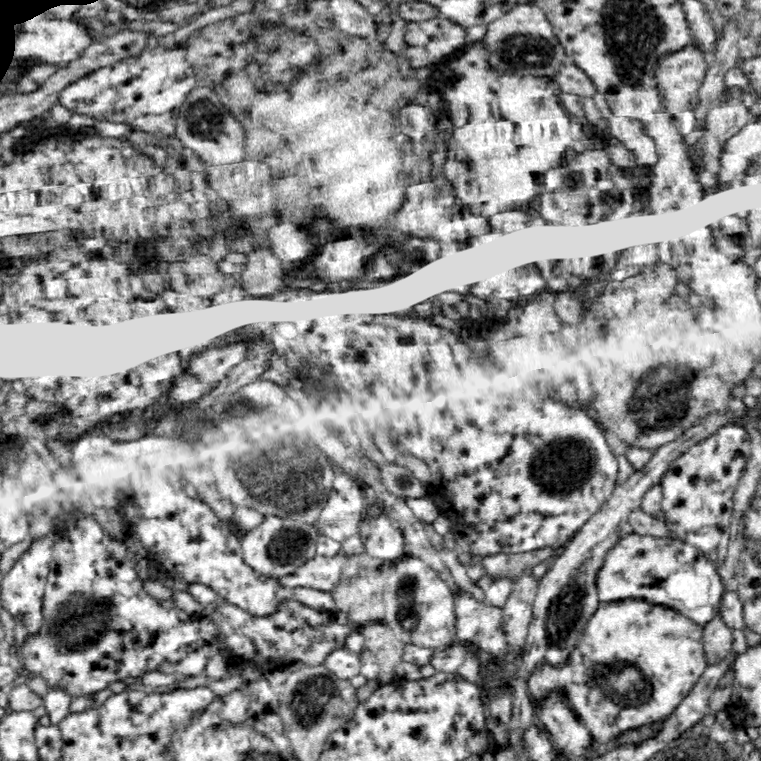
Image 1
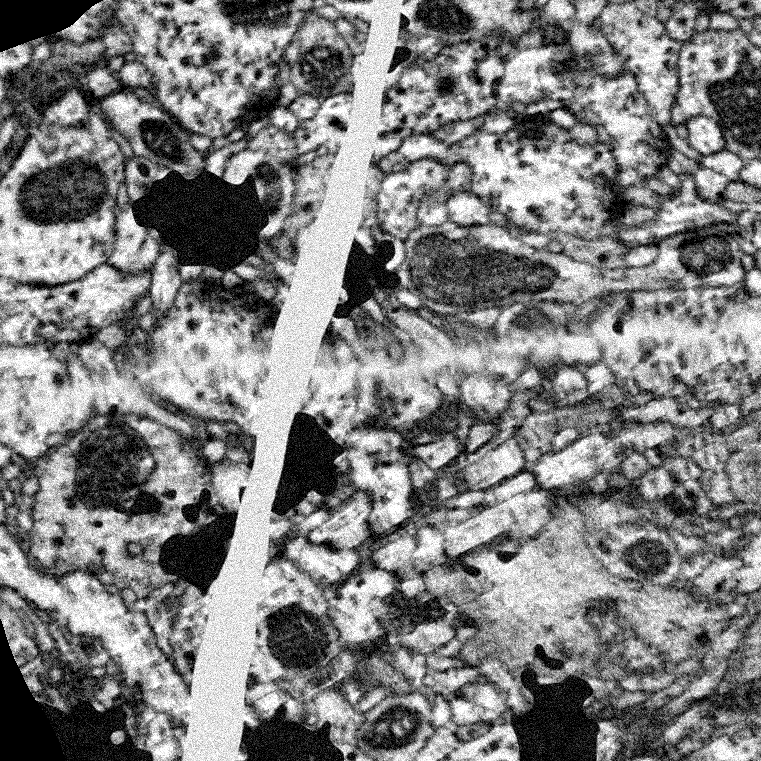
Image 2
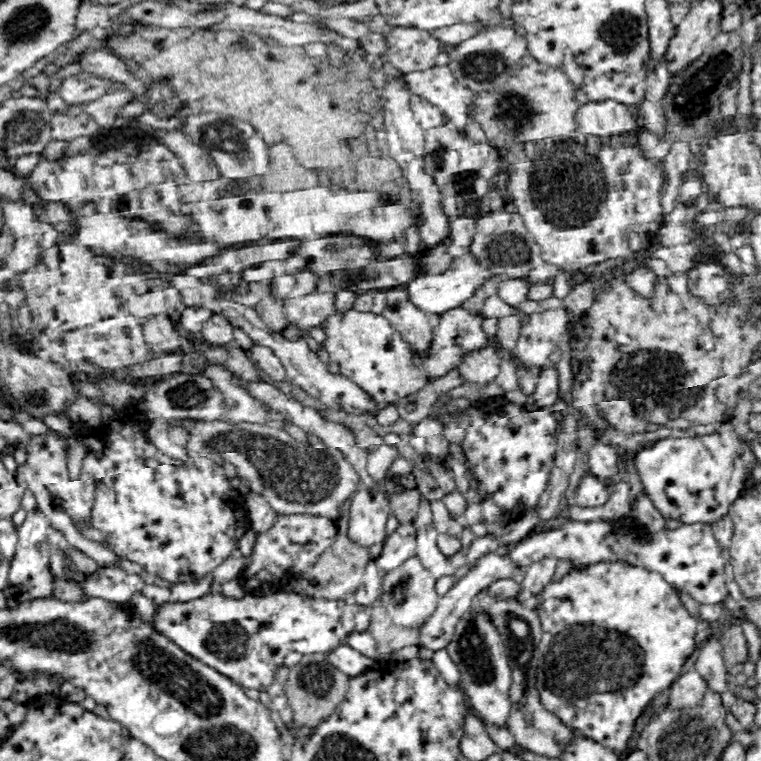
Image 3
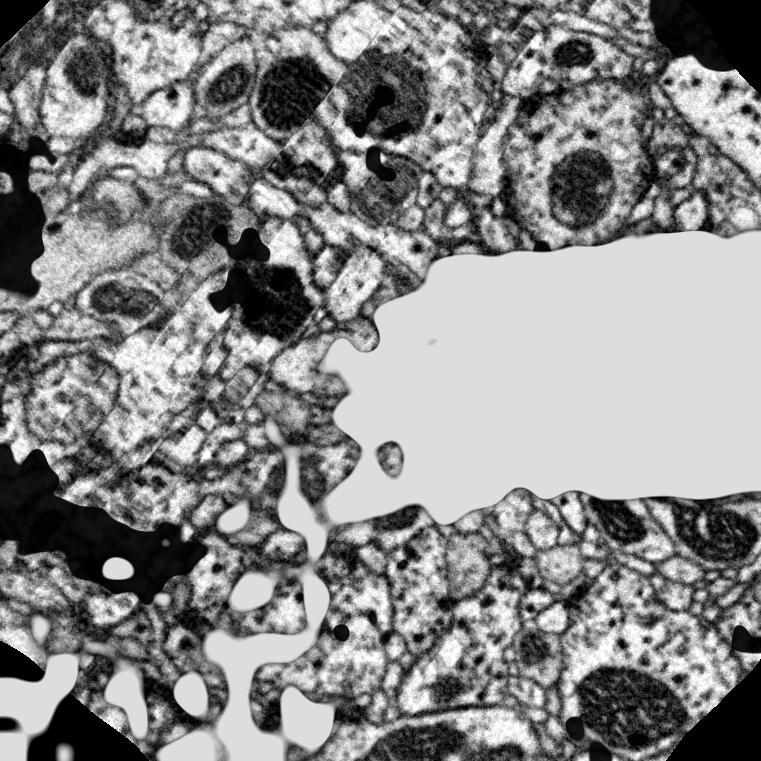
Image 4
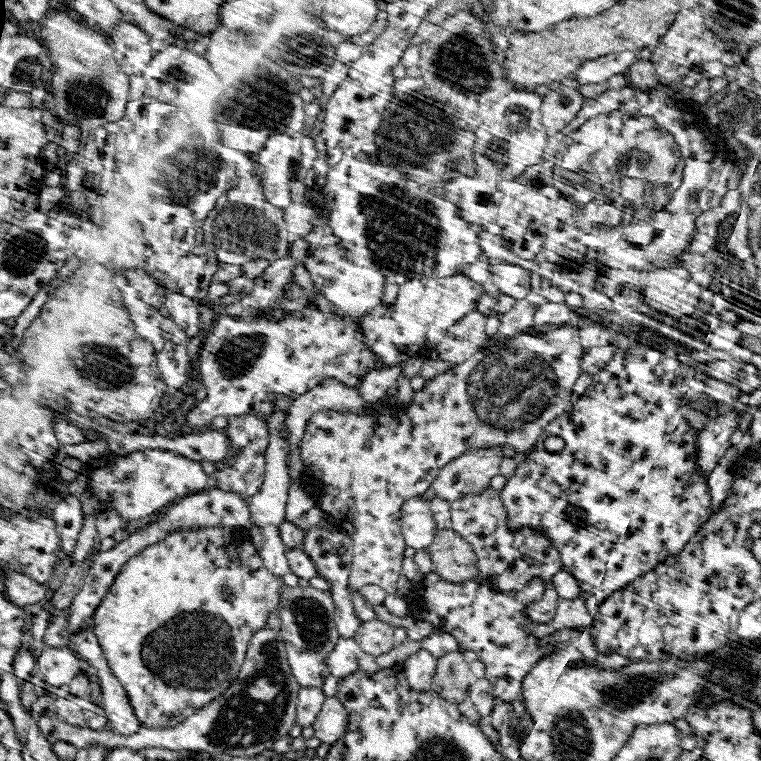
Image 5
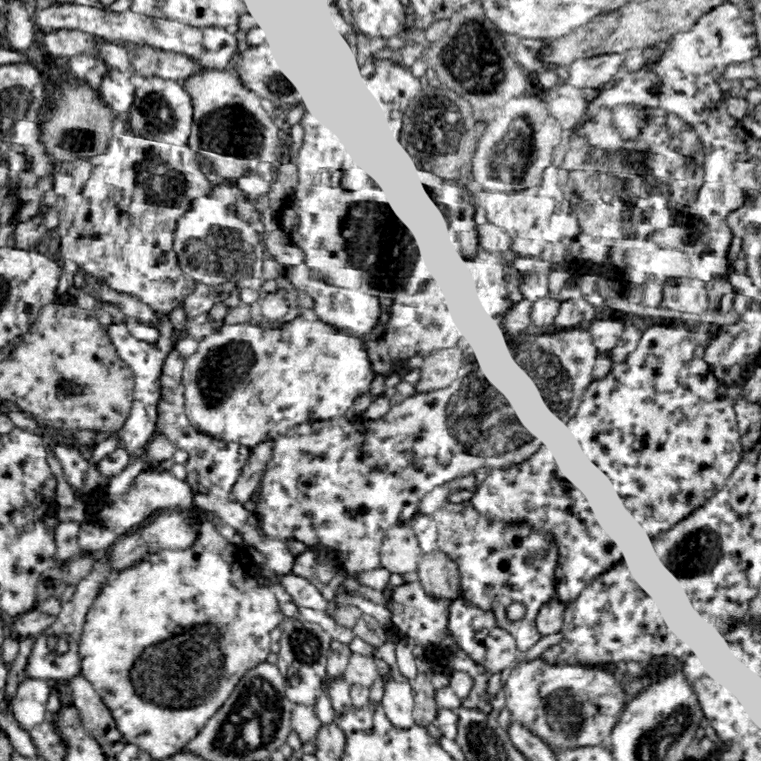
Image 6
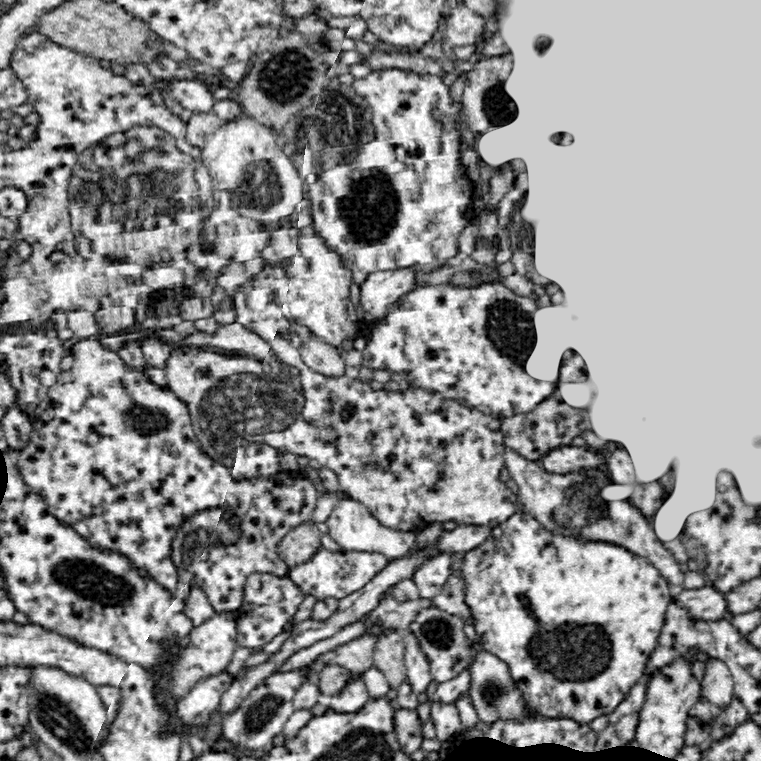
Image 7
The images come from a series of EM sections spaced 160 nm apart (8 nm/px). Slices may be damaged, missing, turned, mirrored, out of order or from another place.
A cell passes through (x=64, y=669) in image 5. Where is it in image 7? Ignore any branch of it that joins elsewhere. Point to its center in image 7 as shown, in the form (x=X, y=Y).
(x=717, y=686)

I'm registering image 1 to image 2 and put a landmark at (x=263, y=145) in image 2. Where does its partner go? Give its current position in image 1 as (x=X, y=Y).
(x=397, y=648)

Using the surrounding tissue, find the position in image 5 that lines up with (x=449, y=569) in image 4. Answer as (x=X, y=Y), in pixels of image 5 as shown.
(x=463, y=553)

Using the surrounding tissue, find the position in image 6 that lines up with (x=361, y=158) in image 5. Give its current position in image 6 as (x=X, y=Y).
(x=338, y=183)

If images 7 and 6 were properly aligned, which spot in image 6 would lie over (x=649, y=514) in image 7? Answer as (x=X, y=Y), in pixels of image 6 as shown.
(x=100, y=539)

